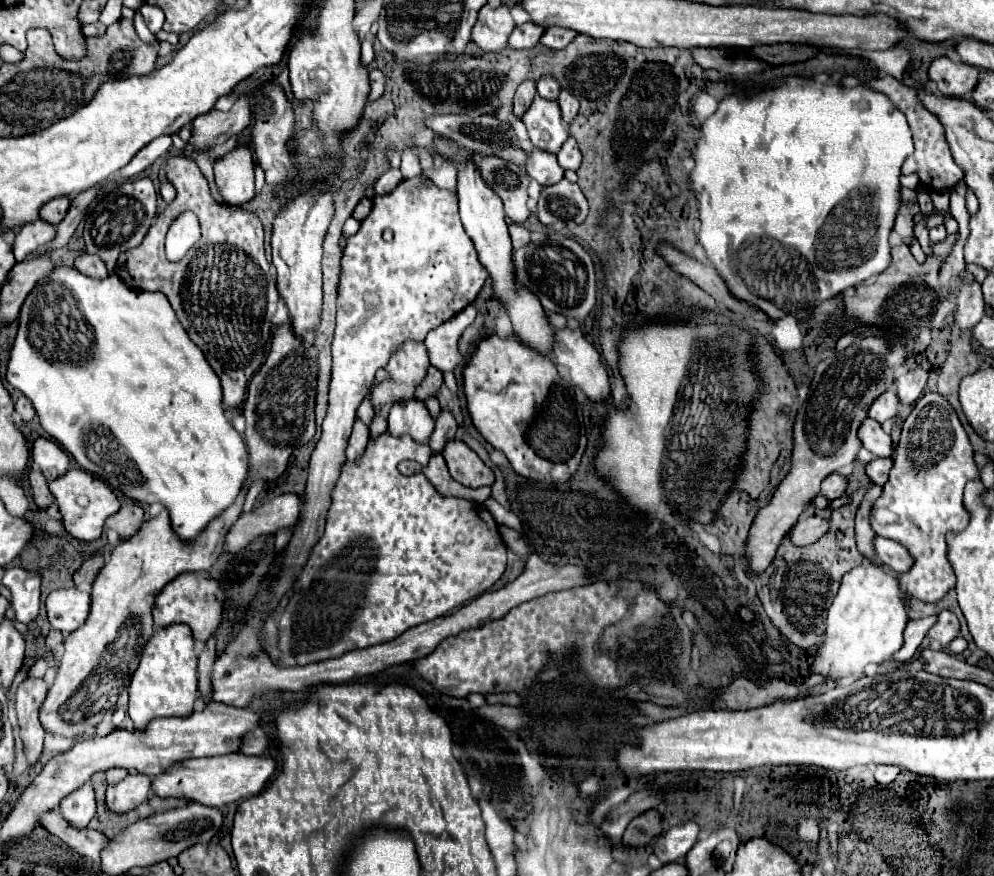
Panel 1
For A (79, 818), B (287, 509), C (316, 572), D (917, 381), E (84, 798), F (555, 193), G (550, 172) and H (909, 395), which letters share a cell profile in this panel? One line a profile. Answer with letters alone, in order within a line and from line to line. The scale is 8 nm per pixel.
A E
B
C
D H
F
G

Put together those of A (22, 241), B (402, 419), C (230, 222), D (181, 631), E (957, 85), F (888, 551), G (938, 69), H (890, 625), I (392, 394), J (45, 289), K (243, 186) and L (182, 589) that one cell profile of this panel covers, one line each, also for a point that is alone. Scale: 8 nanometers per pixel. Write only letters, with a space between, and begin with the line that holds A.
A
B
C
D
E G
F
H
I
J
K
L

